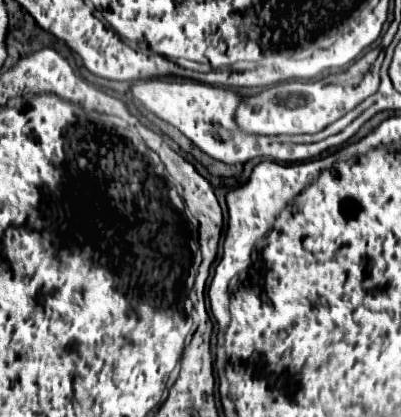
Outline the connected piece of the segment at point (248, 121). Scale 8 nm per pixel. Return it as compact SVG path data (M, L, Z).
M383 47L367 51L357 59L347 71L327 75L319 81L285 81L277 83L263 93L241 99L235 111L235 123L243 133L249 135L301 135L301 133L319 133L363 99L373 95L379 87L379 67L383 63Z

